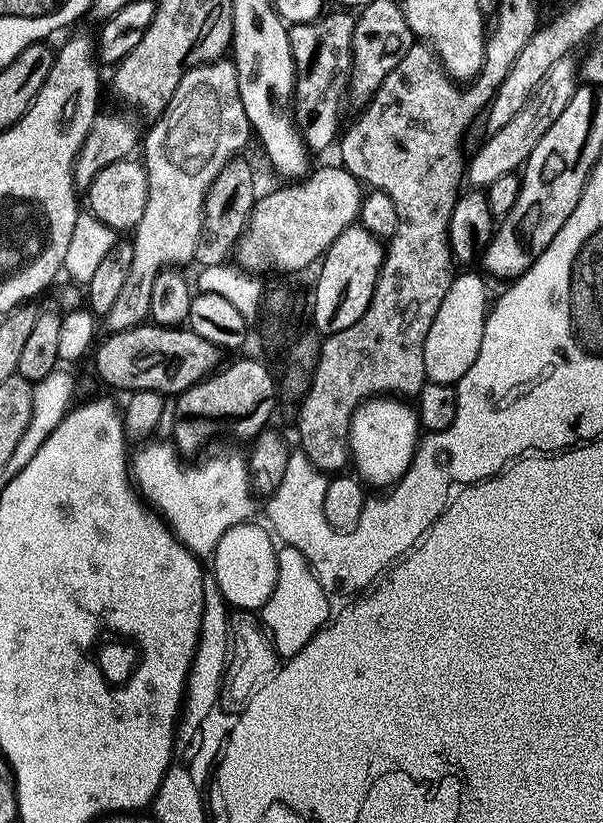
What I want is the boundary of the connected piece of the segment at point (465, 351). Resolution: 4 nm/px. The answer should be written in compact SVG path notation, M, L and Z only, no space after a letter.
M476 274L457 275L452 281L449 293L446 294L445 301L442 302L441 309L438 310L434 325L430 328L429 337L426 338L425 361L429 383L455 387L464 380L481 354L489 311L490 300L488 304L488 288L485 282Z

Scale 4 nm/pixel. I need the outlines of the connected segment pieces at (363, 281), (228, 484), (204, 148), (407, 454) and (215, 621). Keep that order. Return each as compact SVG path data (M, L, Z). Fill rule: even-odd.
M361 226L346 229L329 247L327 255L319 265L319 268L321 267L320 281L316 284L316 301L312 304L312 320L316 323L315 331L321 337L327 338L342 330L350 330L350 326L354 326L354 322L358 322L362 318L362 314L366 314L366 310L374 298L374 290L378 286L385 255L385 245Z
M145 443L141 447L145 448L137 456L135 453L134 459L131 461L130 468L134 473L135 487L141 497L159 513L164 523L172 529L174 535L195 556L212 558L228 530L232 530L239 524L247 524L255 517L252 515L256 512L258 500L252 491L249 461L244 456L212 456L209 460L201 459L199 462L186 462L185 457L176 451L175 443L154 443Z
M228 58L213 60L211 64L204 64L200 68L193 68L192 71L186 73L182 78L182 82L178 86L178 90L174 94L174 98L170 102L170 106L155 121L156 124L152 129L147 129L146 135L142 140L142 163L148 170L148 201L146 202L146 214L142 218L142 222L134 229L134 266L130 266L130 278L126 282L126 290L122 290L121 297L114 304L114 310L110 312L106 318L108 324L107 331L109 333L125 332L131 328L141 327L151 317L152 314L152 295L154 294L154 282L162 275L169 266L184 266L180 264L193 263L196 260L196 251L200 245L200 238L204 234L204 207L208 201L210 190L214 186L214 182L218 178L218 174L222 174L222 170L230 161L237 159L241 155L240 152L247 146L251 140L254 140L252 124L246 118L246 106L242 106L242 94L238 90L238 70L233 61Z
M377 397L363 404L351 422L351 438L349 440L349 451L353 467L358 468L357 473L369 487L391 489L393 485L399 483L400 479L406 475L409 467L415 460L416 453L422 438L419 413L412 407L406 405L405 401L391 397Z
M208 578L204 581L204 621L202 622L200 645L192 663L192 673L188 676L188 695L184 702L182 723L178 729L180 740L192 733L193 729L199 732L198 725L200 720L207 718L208 709L212 707L213 700L216 699L217 688L224 687L224 676L228 671L228 661L230 659L230 614L218 582L215 578Z

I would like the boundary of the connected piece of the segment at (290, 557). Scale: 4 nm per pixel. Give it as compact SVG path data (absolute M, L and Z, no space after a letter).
M283 545L278 550L279 576L273 596L262 609L262 622L273 647L281 659L289 660L301 653L321 629L328 626L333 612L328 592L321 586L315 571L300 550Z

